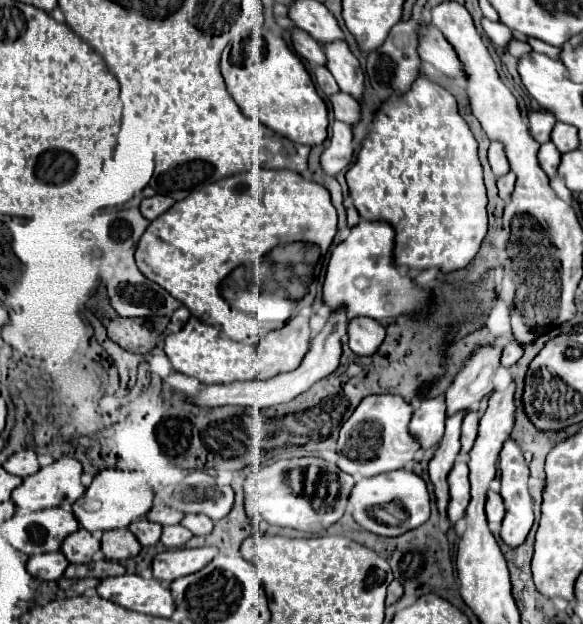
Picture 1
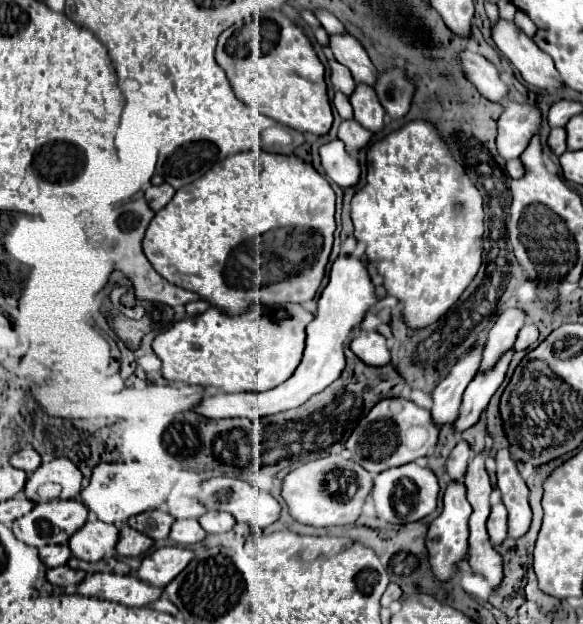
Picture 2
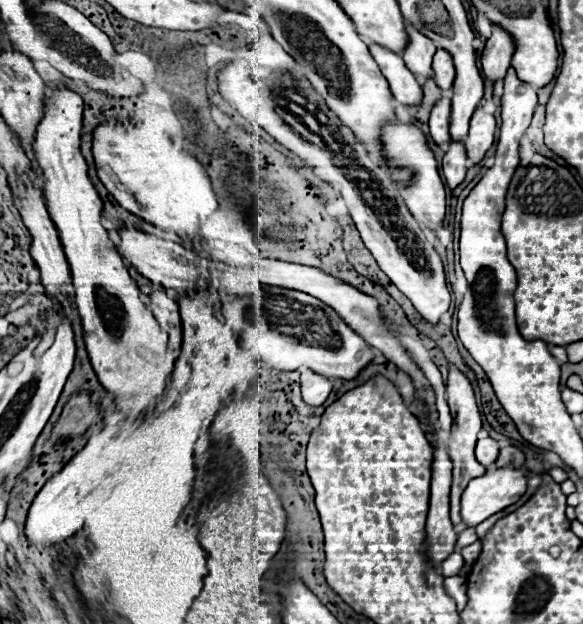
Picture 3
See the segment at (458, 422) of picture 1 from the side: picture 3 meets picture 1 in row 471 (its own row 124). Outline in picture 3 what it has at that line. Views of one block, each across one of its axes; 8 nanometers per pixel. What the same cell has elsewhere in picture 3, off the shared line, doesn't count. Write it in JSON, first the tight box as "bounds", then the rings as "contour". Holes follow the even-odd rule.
{"bounds":[430,96,450,144],"contour":[[[444,96],[438,100],[430,114],[430,136],[436,144],[448,144],[450,142],[450,98]]]}

